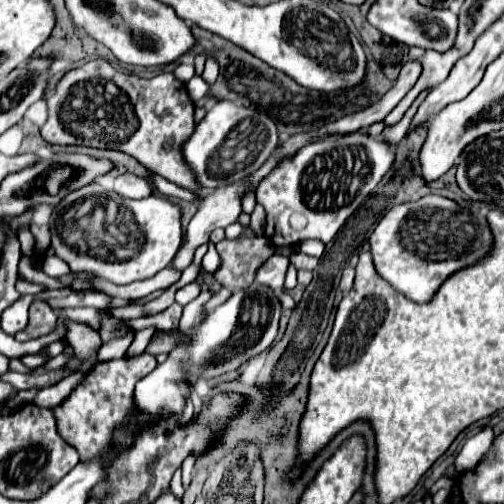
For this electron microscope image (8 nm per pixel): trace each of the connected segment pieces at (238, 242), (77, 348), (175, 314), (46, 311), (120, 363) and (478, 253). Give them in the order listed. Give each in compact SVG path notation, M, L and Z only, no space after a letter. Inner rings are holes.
M240 235L234 241L220 241L216 245L222 259L222 267L214 271L214 279L220 279L222 287L246 289L254 281L254 271L274 255L274 245L266 237L246 239Z
M64 319L66 327L66 339L74 345L74 353L82 361L92 361L98 355L98 349L102 345L100 335L96 329L92 329L88 323L78 323L72 319Z
M175 302L158 314L145 315L135 320L126 321L126 325L132 327L135 331L149 326L154 326L157 330L177 330L179 328L182 310L183 308Z
M36 299L30 305L30 321L28 327L20 333L16 333L16 341L30 341L42 335L48 335L56 329L56 313L52 307L48 307L44 301Z
M148 353L134 359L100 361L86 373L84 381L76 385L58 407L52 409L60 437L75 447L80 453L80 461L98 459L104 453L110 455L110 435L114 433L114 427L126 419L126 411L130 411L134 383L138 383L142 375L148 375L156 365L154 355Z
M426 195L418 201L392 207L368 237L370 255L376 271L398 293L414 303L426 303L454 271L482 259L490 247L486 217L474 215L448 197Z

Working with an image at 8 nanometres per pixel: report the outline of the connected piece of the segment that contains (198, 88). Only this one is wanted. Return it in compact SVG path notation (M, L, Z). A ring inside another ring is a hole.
M192 77L188 83L186 83L186 89L188 89L188 95L190 95L190 99L196 103L196 101L200 101L206 93L208 93L208 85L204 83L204 79L202 77Z

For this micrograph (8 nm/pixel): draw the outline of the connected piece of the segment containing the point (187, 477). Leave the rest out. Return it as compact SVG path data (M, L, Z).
M189 455L182 464L182 485L185 490L189 487L192 480L195 459L196 457L194 457L194 455Z

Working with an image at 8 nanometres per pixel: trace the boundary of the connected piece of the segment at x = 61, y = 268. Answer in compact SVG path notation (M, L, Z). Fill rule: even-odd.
M55 255L44 258L42 270L51 277L61 277L71 272L68 264Z

